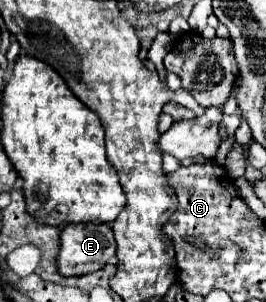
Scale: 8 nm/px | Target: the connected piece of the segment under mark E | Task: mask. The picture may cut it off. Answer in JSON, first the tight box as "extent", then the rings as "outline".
{"extent":[57,223,115,277],"outline":[[[79,223],[61,229],[57,271],[63,277],[99,271],[111,257],[115,257],[115,239],[107,223]]]}

